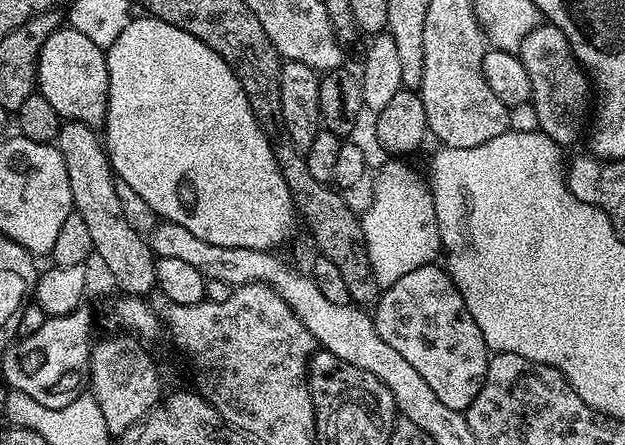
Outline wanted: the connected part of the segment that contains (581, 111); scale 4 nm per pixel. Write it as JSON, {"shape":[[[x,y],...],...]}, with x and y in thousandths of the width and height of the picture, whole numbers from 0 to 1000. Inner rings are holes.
{"shape":[[[862,49],[845,76],[845,85],[838,85],[826,124],[835,137],[838,157],[845,157],[846,231],[858,247],[859,294],[883,310],[883,319],[894,328],[918,324],[930,306],[933,312],[941,254],[947,243],[947,189],[938,155],[926,144],[909,85],[902,85],[902,67],[878,49]]]}

